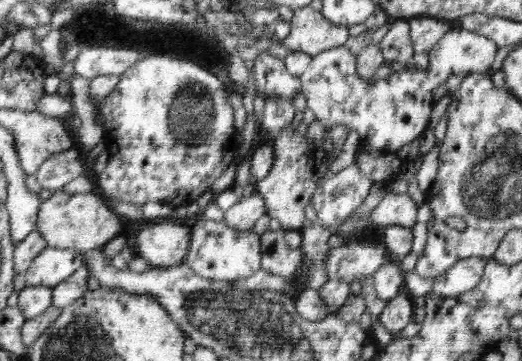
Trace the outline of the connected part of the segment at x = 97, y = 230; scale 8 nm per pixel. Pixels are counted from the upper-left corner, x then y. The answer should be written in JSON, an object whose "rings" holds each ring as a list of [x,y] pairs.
{"rings":[[[59,190],[39,205],[36,229],[41,232],[49,247],[87,253],[95,249],[101,250],[107,241],[123,233],[123,224],[117,214],[111,204],[92,192],[84,195],[68,195]]]}

